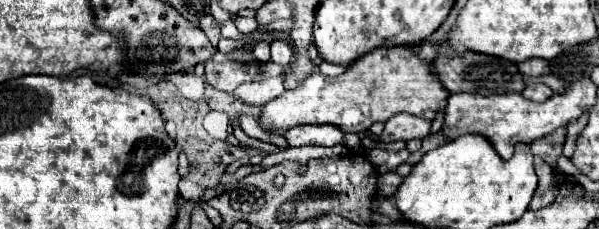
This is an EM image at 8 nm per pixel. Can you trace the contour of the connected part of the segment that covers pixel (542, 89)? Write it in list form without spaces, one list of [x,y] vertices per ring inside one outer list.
[[[534,83],[534,85],[526,85],[522,95],[532,101],[546,101],[552,95],[552,89],[548,89],[548,85],[544,83]]]

